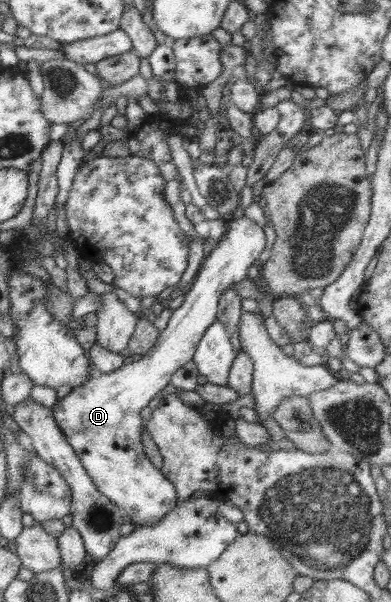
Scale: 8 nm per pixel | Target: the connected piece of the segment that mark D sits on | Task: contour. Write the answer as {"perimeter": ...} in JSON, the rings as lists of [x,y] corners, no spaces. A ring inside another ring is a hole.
{"perimeter":[[[244,214],[231,216],[227,224],[225,236],[217,241],[217,246],[202,262],[185,301],[173,310],[167,326],[143,357],[137,362],[126,362],[114,372],[95,373],[85,384],[73,387],[52,408],[57,426],[77,453],[93,484],[103,496],[125,511],[136,526],[158,523],[179,501],[173,483],[144,453],[141,410],[170,384],[177,370],[192,360],[197,343],[216,321],[219,297],[228,286],[246,279],[249,268],[266,248],[263,227]]]}

